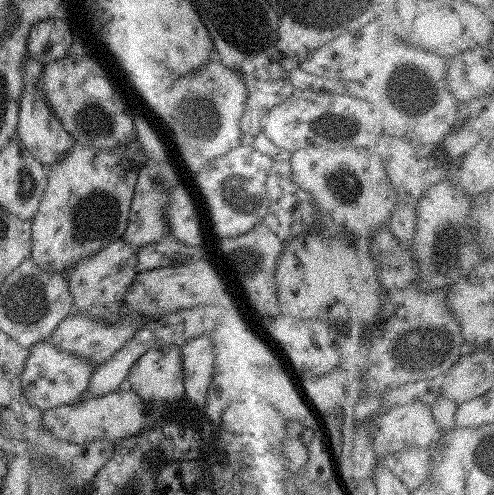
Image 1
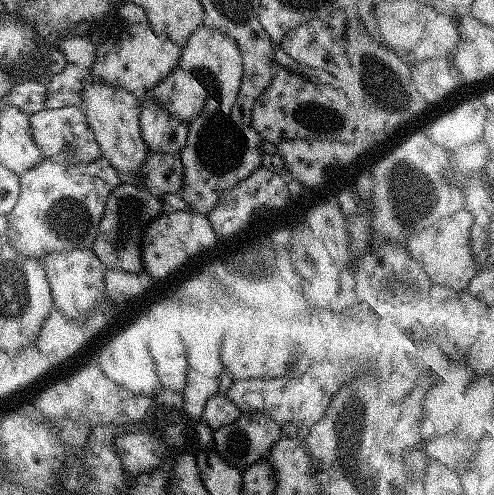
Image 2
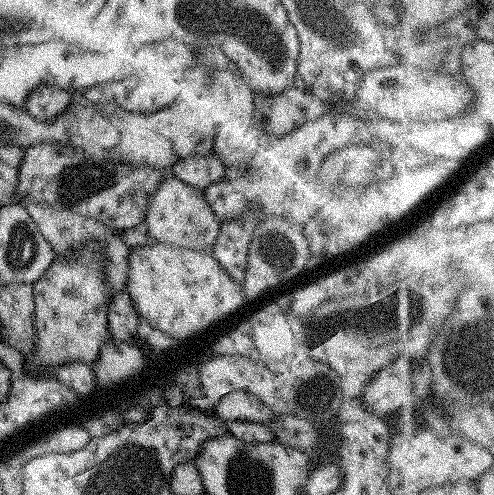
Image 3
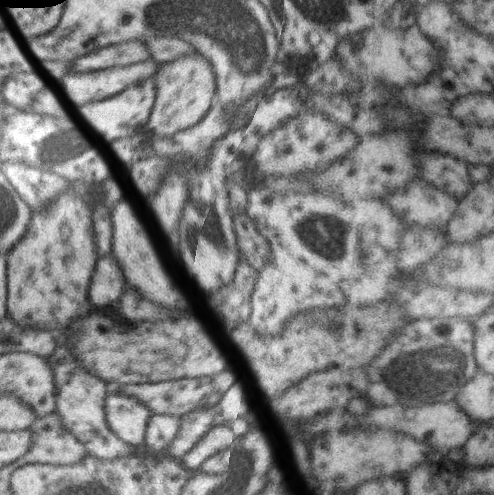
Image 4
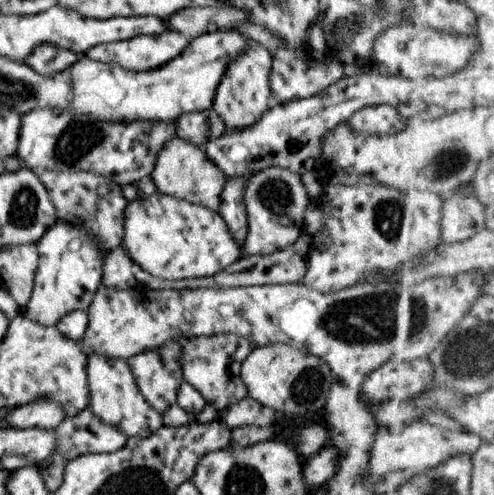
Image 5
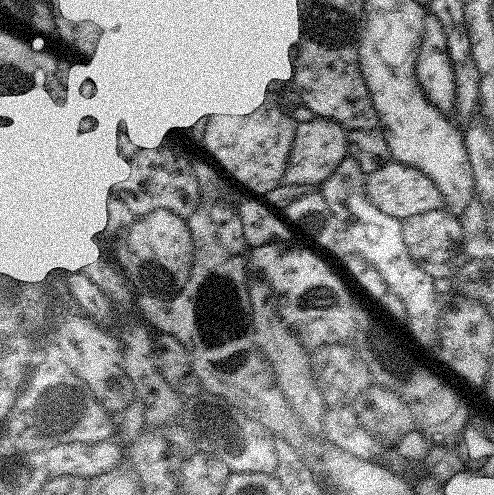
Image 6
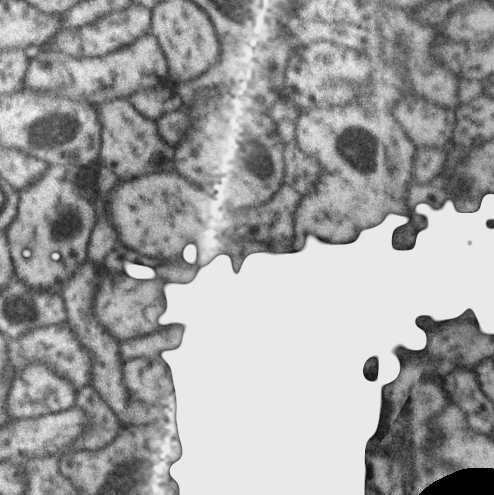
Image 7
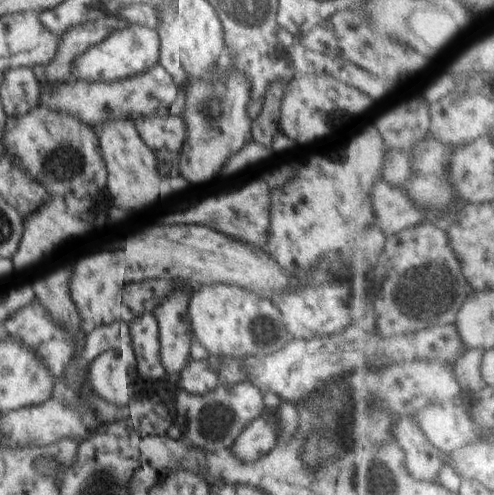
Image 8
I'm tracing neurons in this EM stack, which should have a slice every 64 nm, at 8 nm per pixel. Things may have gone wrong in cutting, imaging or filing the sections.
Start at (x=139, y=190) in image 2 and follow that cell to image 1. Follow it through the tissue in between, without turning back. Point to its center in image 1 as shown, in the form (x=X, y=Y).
(x=147, y=227)

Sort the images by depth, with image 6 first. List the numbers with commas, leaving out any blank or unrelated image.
6, 5, 3, 4, 7, 8, 1, 2

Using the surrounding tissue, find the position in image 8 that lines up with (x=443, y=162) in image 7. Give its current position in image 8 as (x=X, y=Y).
(x=418, y=164)

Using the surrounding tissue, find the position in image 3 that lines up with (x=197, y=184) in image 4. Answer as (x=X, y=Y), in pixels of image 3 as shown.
(x=281, y=201)

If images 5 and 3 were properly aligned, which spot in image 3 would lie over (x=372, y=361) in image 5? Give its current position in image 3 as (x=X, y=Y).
(x=379, y=363)

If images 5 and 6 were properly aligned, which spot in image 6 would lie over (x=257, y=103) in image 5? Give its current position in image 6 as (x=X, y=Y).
(x=401, y=206)

